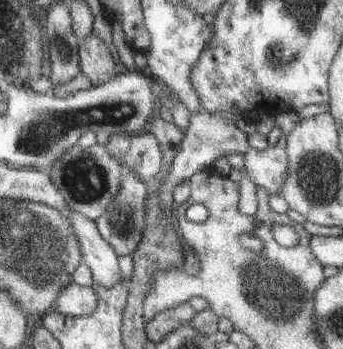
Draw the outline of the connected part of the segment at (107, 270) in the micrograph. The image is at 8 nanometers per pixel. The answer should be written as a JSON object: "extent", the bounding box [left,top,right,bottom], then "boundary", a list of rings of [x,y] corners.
{"extent":[64,209,122,287],"boundary":[[[68,209],[64,214],[72,221],[72,227],[78,237],[85,263],[92,271],[95,283],[111,287],[122,281],[120,255],[105,241],[100,234],[99,226],[88,216]]]}

